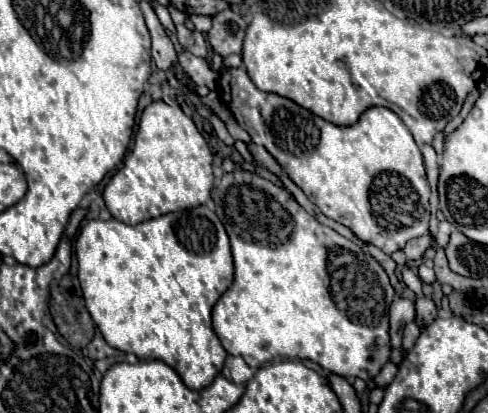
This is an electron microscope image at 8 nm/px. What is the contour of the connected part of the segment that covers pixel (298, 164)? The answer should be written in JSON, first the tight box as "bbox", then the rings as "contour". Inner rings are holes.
{"bbox":[217,67,429,255],"contour":[[[243,67],[237,69],[225,69],[219,77],[217,91],[221,99],[231,109],[237,123],[251,135],[251,139],[259,145],[263,145],[283,167],[287,177],[307,195],[307,199],[317,205],[317,209],[331,217],[337,223],[343,223],[349,227],[361,241],[367,241],[375,247],[379,247],[383,253],[391,255],[393,251],[399,251],[405,247],[409,239],[427,235],[429,231],[429,183],[425,177],[423,157],[421,151],[405,127],[405,123],[387,107],[369,107],[357,123],[341,127],[333,125],[315,113],[303,109],[301,105],[293,103],[291,99],[285,99],[275,93],[265,93],[253,85],[247,71]],[[373,199],[383,199],[389,203],[391,215],[377,215],[377,209],[373,207]]]}

